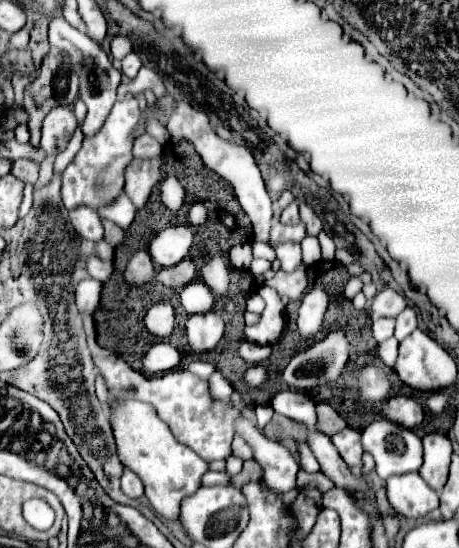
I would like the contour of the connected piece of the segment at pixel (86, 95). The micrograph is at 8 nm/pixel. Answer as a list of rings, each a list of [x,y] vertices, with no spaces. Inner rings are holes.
[[[54,16],[50,20],[48,34],[50,34],[50,46],[56,50],[62,50],[62,52],[68,52],[68,56],[72,60],[72,68],[76,68],[76,74],[80,76],[80,98],[88,106],[88,114],[86,114],[80,130],[84,136],[94,136],[102,128],[106,116],[110,114],[110,110],[116,102],[116,88],[120,84],[122,74],[112,66],[108,56],[102,52],[102,48],[94,40],[90,40],[84,32],[70,26],[62,16]]]

